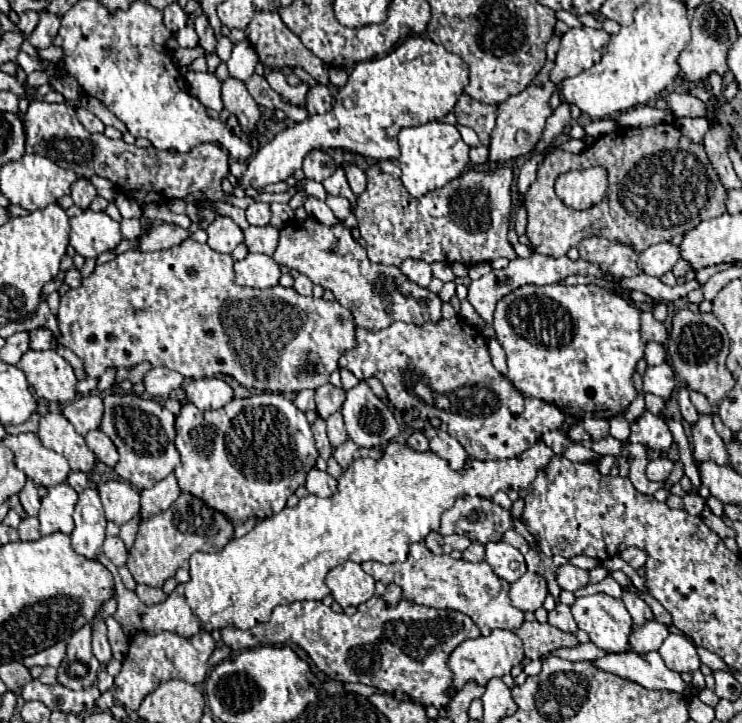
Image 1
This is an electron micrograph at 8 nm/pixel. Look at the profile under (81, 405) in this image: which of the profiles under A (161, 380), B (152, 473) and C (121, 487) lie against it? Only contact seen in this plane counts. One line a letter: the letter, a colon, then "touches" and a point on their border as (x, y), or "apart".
A: apart
B: touches (103, 410)
C: apart

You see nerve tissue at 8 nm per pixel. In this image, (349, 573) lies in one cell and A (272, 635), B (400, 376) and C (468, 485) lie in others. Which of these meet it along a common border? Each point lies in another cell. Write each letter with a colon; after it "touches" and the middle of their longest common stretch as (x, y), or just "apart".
A: touches (366, 601)
B: apart
C: touches (335, 567)

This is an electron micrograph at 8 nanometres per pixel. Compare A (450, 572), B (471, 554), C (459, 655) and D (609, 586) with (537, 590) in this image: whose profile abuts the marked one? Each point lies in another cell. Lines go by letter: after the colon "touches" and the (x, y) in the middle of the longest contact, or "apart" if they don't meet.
A: touches (511, 602)
B: apart
C: apart
D: apart

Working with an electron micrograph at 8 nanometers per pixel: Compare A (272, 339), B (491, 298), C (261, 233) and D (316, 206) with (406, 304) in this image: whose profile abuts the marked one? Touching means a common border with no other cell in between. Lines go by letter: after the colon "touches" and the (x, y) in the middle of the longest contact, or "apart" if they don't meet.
A: touches (348, 310)
B: apart
C: touches (278, 242)
D: touches (321, 221)

